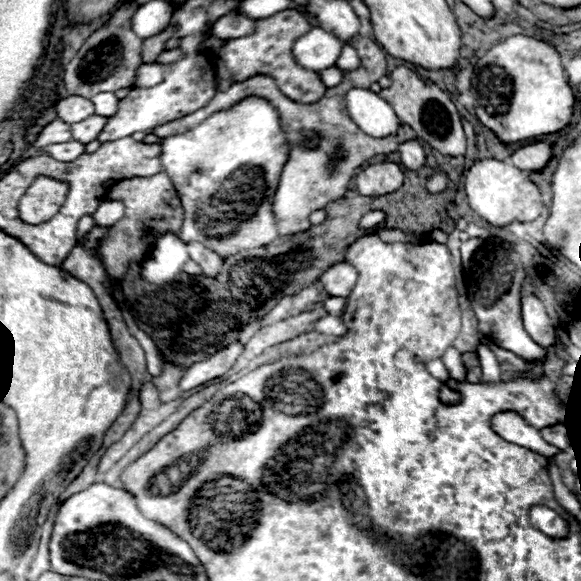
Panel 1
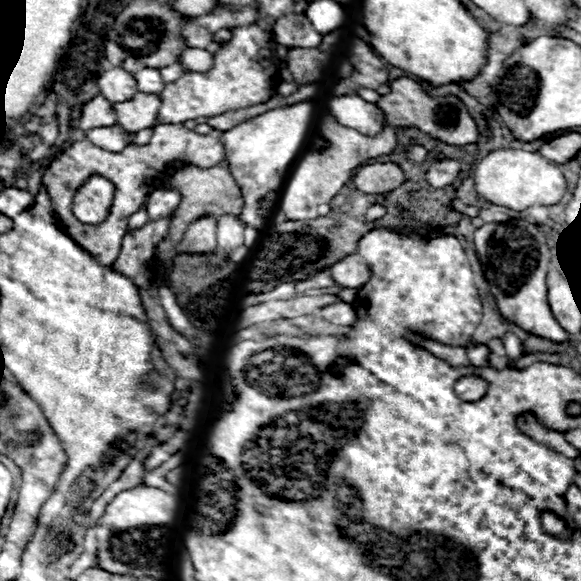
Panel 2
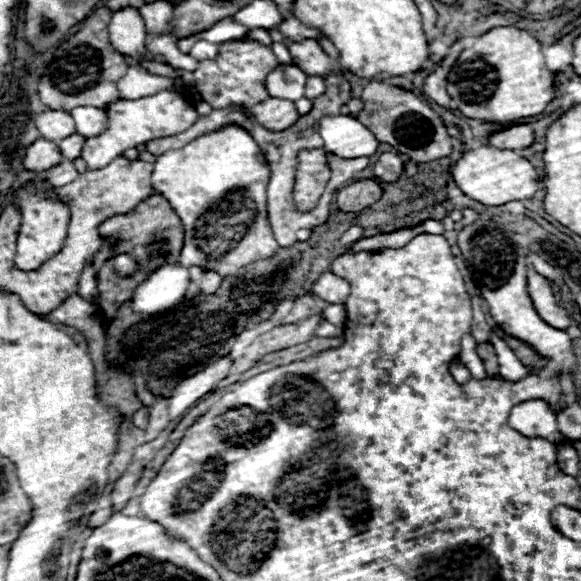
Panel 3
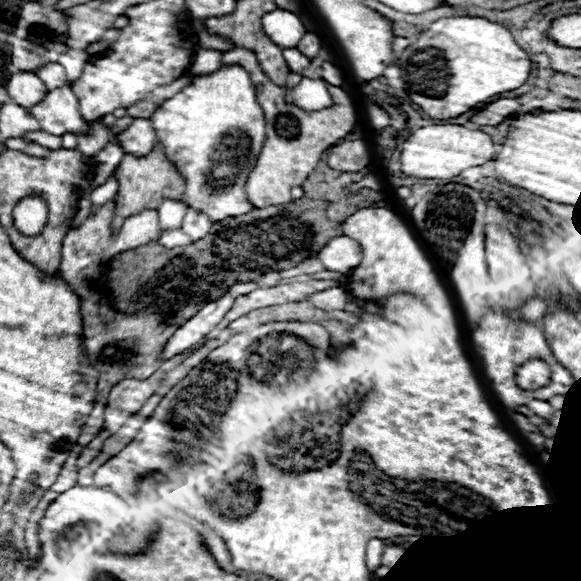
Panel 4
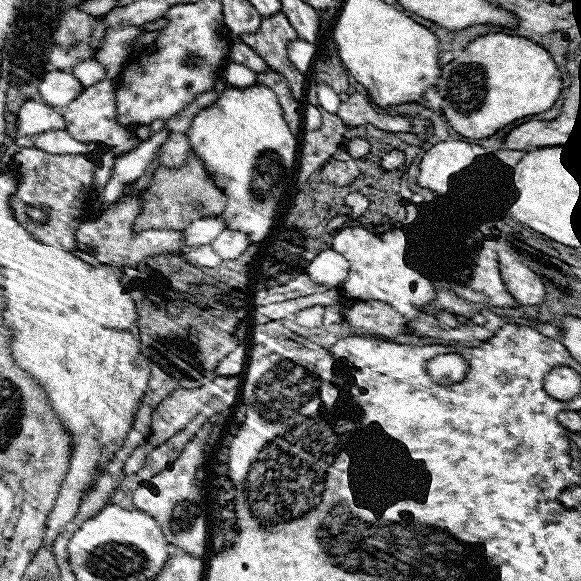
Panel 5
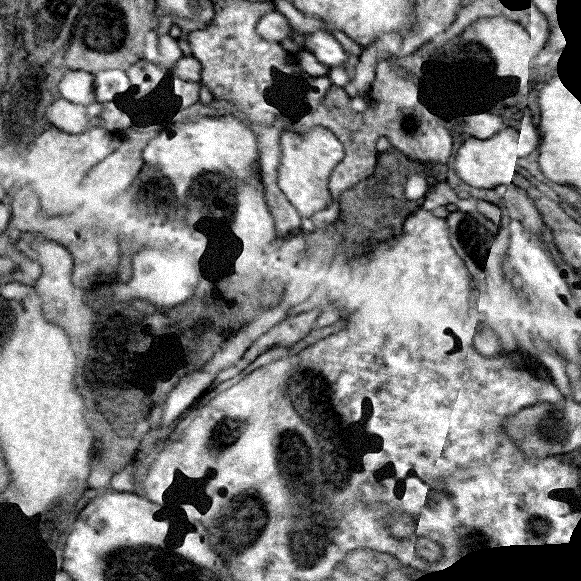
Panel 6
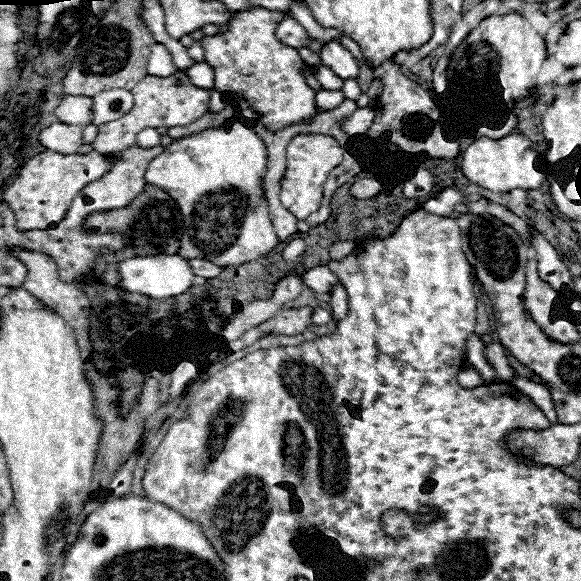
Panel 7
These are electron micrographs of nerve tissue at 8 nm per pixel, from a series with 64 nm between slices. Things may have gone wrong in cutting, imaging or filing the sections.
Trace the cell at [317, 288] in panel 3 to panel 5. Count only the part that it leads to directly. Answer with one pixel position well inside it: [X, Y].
[329, 268]

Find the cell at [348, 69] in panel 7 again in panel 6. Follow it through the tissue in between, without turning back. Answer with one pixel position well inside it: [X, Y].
[327, 50]

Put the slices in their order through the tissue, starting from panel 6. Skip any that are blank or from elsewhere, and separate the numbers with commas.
6, 7, 3, 1, 2, 4, 5

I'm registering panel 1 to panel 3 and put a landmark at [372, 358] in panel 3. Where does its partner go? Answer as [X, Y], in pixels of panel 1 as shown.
[359, 354]

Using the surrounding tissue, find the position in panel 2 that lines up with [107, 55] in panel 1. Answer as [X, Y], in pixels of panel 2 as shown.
[153, 29]

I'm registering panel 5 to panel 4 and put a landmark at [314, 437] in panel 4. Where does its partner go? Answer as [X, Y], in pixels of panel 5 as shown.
[297, 482]

